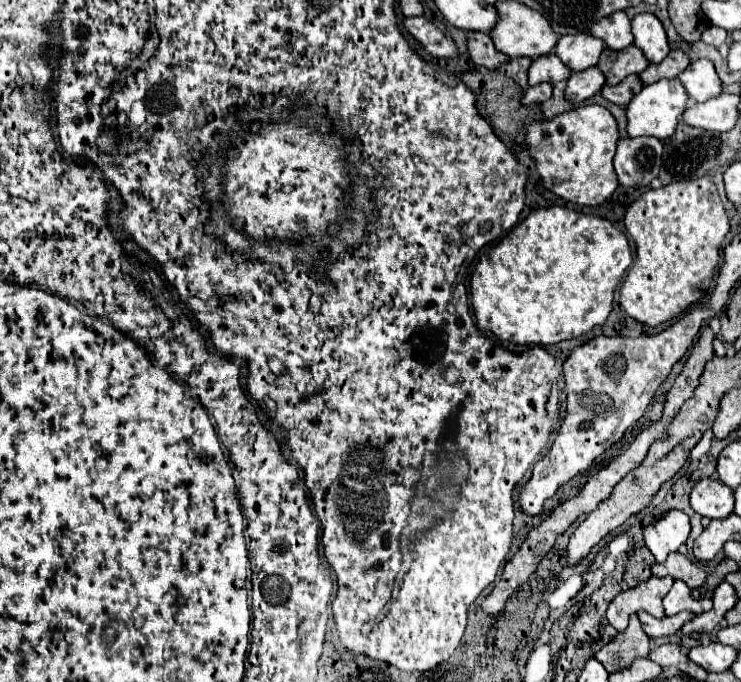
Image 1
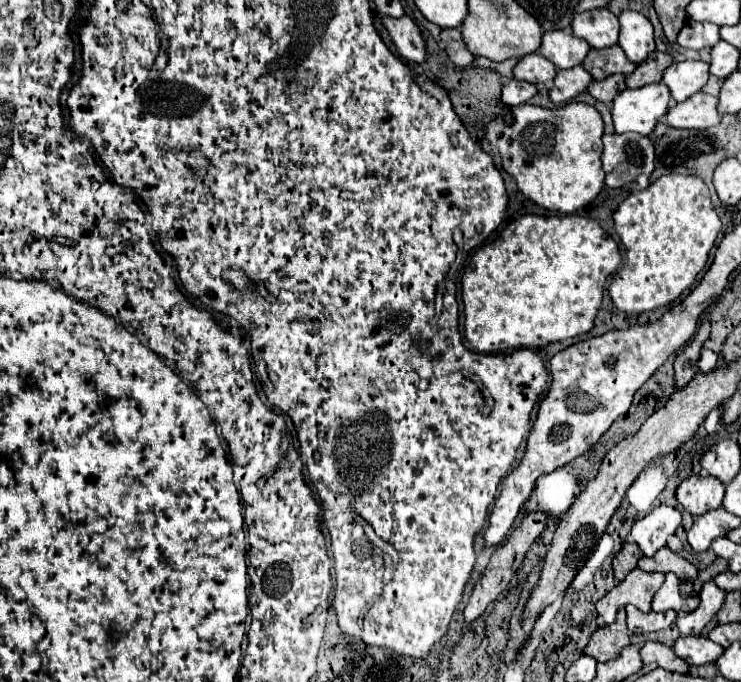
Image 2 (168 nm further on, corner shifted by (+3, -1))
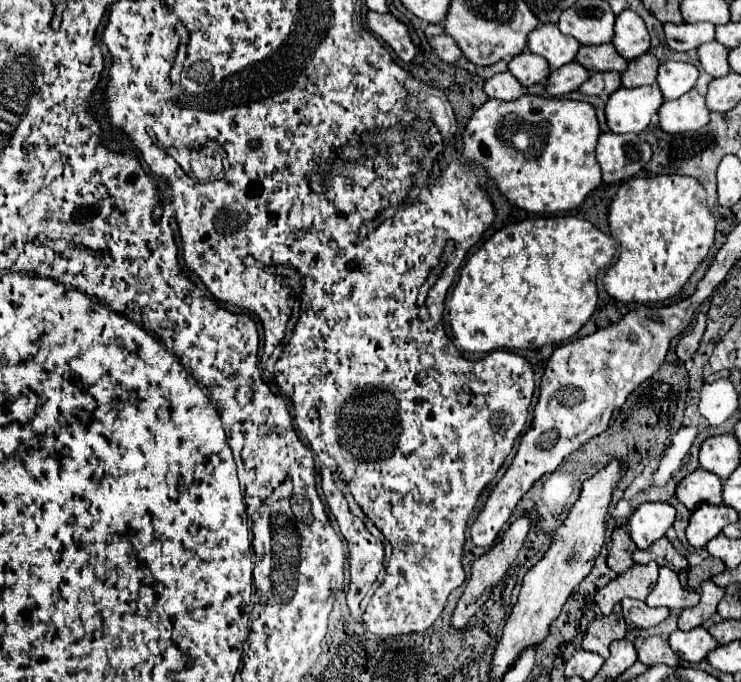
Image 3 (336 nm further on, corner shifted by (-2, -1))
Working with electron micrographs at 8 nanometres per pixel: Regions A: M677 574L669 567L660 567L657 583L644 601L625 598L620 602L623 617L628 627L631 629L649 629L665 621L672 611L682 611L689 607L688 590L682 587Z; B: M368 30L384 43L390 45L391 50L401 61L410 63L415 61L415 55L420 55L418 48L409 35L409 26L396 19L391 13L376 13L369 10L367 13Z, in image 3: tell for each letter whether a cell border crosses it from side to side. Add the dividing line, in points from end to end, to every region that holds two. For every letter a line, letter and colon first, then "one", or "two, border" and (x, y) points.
A: two, border (644, 601), (651, 607), (664, 605), (671, 611)
B: one

